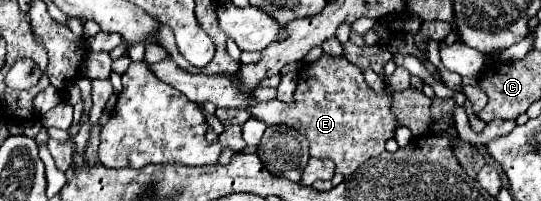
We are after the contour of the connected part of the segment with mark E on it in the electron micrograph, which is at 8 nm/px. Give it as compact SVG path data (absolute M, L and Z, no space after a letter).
M323 52L319 60L299 68L293 110L281 106L277 100L269 100L251 106L251 112L253 118L263 120L267 126L283 124L295 128L309 140L309 154L313 158L329 158L335 162L339 174L349 176L359 164L379 156L385 150L385 142L395 136L399 120L391 112L391 106L393 98L389 94L373 92L365 82L361 68L345 58L333 58Z

